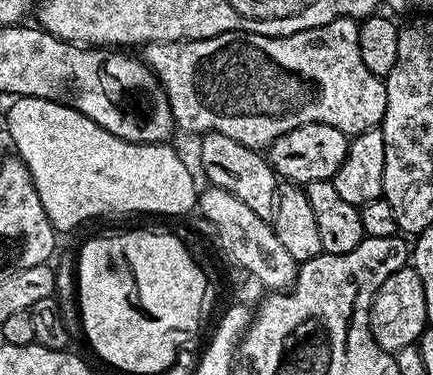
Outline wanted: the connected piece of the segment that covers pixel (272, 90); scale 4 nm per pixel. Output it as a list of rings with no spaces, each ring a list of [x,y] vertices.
[[[339,18],[325,26],[315,26],[302,32],[285,34],[282,38],[271,38],[265,34],[248,34],[245,30],[235,30],[229,34],[219,34],[213,38],[190,38],[186,42],[149,42],[142,50],[143,61],[156,73],[162,88],[168,97],[172,109],[172,121],[177,127],[189,130],[195,136],[203,136],[208,131],[222,132],[222,136],[230,136],[230,140],[238,140],[238,144],[246,144],[253,148],[267,148],[278,136],[290,132],[294,128],[302,128],[302,124],[330,124],[330,128],[338,128],[343,134],[355,136],[375,130],[384,121],[388,87],[385,79],[374,76],[370,68],[362,60],[362,52],[358,48],[358,22],[354,18]]]

